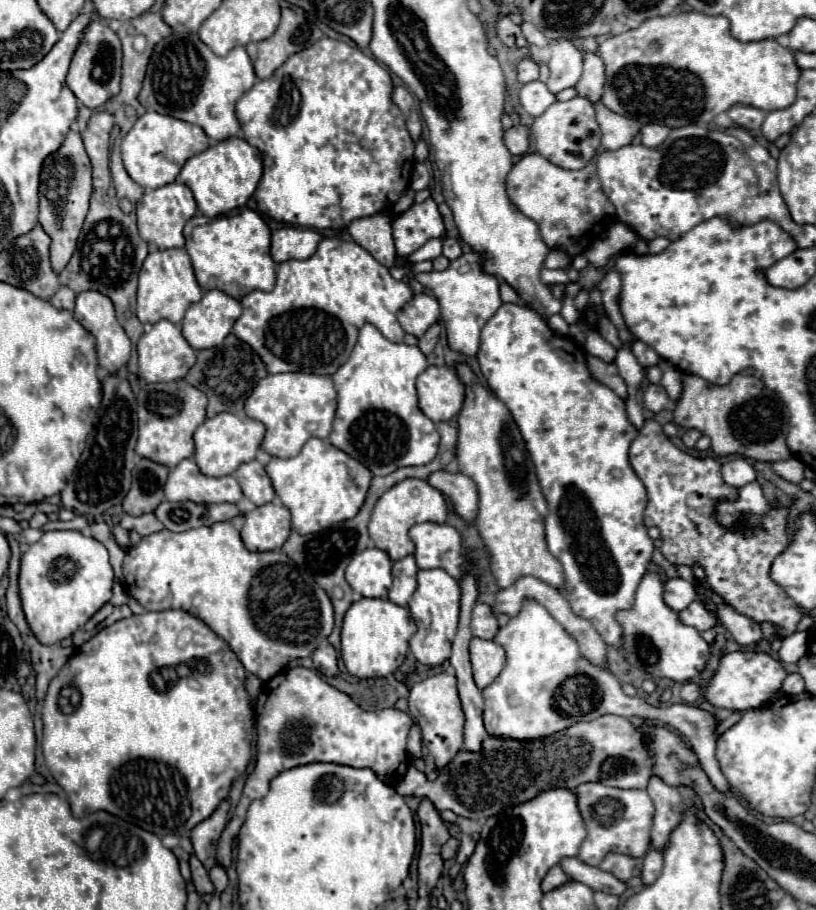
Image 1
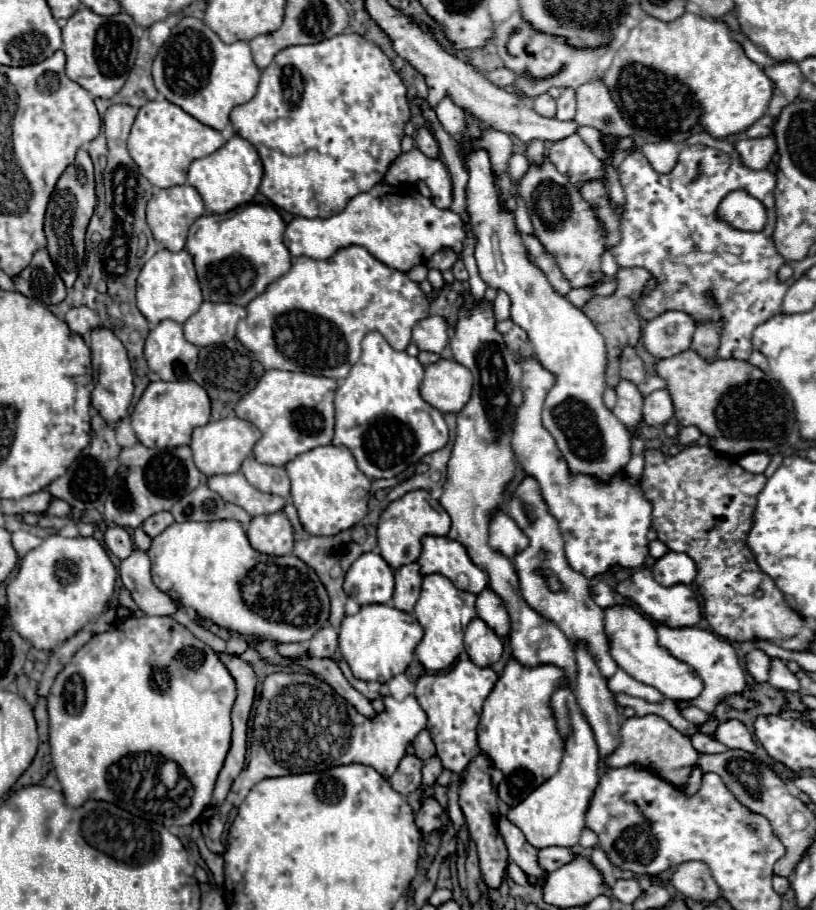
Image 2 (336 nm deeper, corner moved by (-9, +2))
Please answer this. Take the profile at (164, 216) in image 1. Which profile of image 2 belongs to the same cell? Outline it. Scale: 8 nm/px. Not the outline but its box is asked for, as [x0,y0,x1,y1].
[146,184,204,252]

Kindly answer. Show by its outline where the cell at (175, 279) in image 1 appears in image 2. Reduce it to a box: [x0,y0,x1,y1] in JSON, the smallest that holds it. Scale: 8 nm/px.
[136,250,204,326]

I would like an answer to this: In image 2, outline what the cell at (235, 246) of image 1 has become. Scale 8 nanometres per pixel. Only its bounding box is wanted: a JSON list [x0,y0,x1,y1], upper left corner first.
[186,204,290,306]

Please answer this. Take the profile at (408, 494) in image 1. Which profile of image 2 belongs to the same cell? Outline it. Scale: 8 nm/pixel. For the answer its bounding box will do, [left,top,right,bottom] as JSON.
[378,490,450,568]

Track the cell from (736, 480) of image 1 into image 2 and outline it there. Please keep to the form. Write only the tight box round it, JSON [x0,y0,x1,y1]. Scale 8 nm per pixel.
[738,452,770,474]

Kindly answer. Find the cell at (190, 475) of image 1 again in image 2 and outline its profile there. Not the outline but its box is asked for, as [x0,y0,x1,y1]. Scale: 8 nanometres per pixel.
[204,472,286,516]

